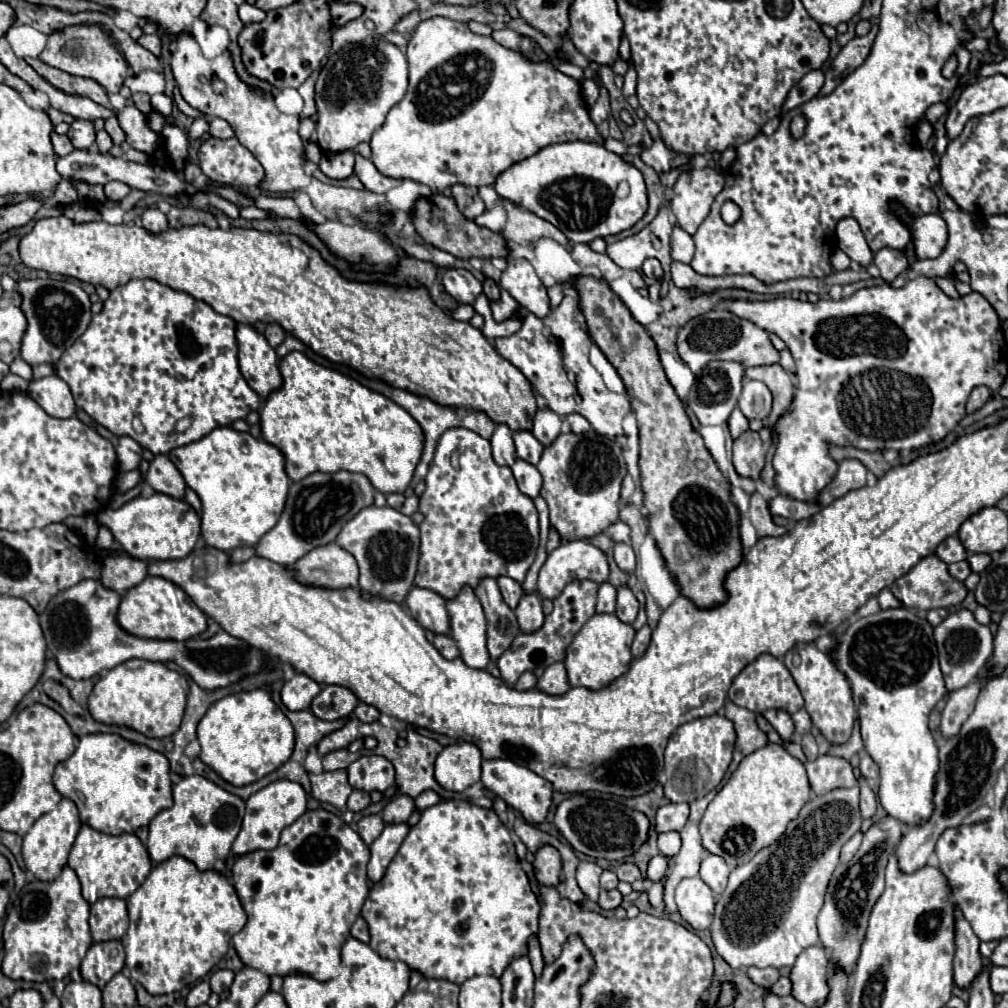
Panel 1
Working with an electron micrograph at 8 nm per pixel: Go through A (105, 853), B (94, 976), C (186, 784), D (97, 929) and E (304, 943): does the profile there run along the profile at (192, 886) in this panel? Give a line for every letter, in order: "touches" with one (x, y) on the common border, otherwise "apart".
A: touches (142, 883)
B: touches (123, 951)
C: touches (187, 859)
D: touches (128, 918)
E: touches (242, 908)

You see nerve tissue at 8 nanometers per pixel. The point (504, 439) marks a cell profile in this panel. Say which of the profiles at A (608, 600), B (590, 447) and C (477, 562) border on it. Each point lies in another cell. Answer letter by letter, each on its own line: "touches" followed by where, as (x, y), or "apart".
A: apart
B: apart
C: touches (493, 458)

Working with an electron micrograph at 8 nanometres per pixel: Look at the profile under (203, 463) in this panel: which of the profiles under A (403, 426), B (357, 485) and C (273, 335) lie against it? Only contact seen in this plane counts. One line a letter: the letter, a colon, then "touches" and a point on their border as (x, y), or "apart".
A: touches (282, 454)
B: touches (279, 516)
C: apart

